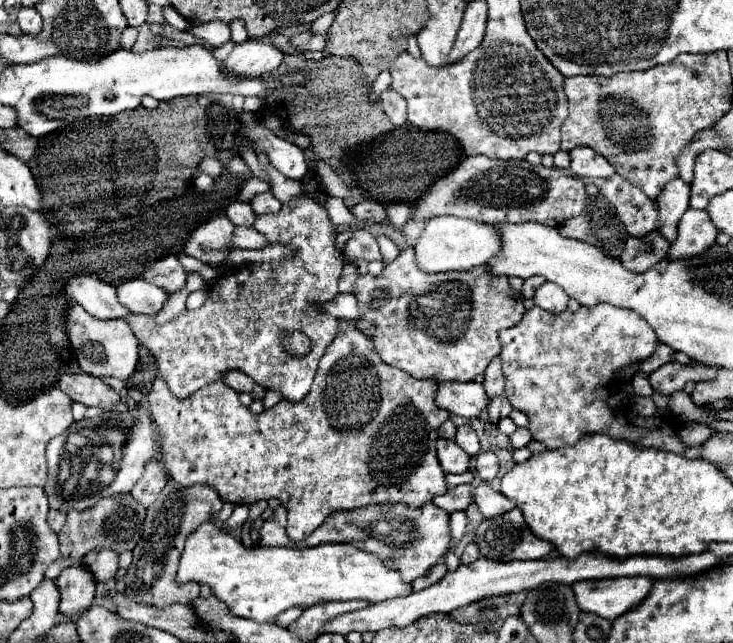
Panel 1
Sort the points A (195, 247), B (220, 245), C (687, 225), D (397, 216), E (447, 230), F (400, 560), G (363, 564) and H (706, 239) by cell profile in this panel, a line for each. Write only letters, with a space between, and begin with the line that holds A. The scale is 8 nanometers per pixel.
A B
C H
D
E
F
G

